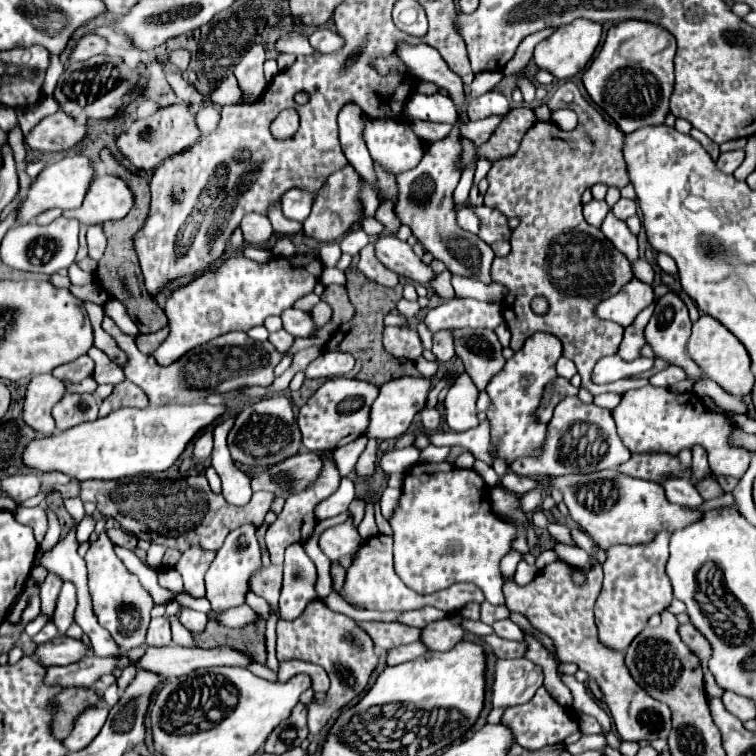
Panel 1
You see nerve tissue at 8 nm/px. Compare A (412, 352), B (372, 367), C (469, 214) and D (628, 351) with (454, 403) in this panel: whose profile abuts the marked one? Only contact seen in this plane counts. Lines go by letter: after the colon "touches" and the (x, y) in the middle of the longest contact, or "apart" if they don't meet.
A: apart
B: apart
C: apart
D: apart

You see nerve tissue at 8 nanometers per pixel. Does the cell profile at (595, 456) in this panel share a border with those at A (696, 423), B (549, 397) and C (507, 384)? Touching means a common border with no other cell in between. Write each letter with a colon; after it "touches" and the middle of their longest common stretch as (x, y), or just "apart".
A: touches (618, 434)
B: touches (558, 403)
C: touches (534, 456)

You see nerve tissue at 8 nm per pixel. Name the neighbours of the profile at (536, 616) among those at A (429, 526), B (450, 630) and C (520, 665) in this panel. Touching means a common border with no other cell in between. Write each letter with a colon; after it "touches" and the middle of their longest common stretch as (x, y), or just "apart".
A: touches (503, 592)
B: apart
C: apart

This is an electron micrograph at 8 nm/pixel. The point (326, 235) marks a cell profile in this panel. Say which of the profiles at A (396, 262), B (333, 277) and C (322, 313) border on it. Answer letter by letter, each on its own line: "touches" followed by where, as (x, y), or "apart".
A: apart
B: apart
C: apart

